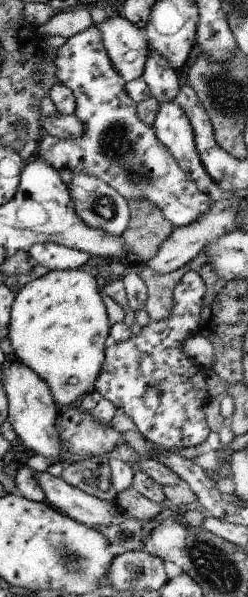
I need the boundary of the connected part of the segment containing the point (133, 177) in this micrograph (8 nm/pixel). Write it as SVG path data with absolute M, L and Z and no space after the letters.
M95 25L72 36L57 49L53 59L56 66L56 77L60 84L69 87L75 97L74 115L83 123L83 136L62 139L47 134L40 139L36 156L46 160L59 172L70 169L74 175L86 174L104 180L127 200L146 198L155 203L165 216L176 227L187 226L202 218L214 205L213 199L194 183L193 179L179 166L175 156L167 150L167 146L155 134L155 128L139 118L139 103L127 94L126 80L114 68L107 48L104 47L102 31Z

